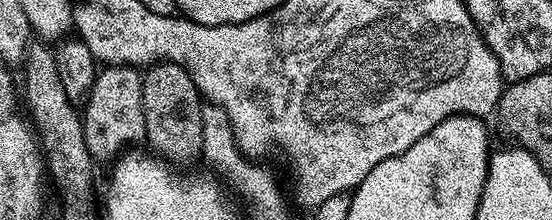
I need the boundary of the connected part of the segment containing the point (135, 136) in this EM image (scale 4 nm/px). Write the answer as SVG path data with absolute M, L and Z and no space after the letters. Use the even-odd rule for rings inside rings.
M104 65L97 72L93 80L91 92L87 95L86 104L82 109L82 120L84 122L84 142L88 153L93 159L100 157L112 157L116 159L121 156L135 141L145 140L143 111L142 111L142 87L143 76L139 68L130 65Z

